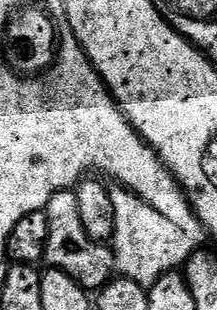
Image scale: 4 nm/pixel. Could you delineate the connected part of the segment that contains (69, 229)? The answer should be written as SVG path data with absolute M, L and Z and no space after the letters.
M72 190L58 192L49 200L46 213L50 220L50 240L46 240L44 262L53 270L66 272L89 292L98 292L107 282L112 281L116 269L113 247L86 236L86 228L82 228L82 219L78 216L75 193Z

